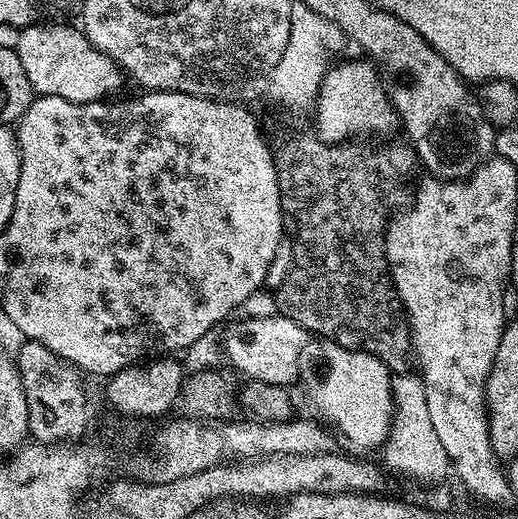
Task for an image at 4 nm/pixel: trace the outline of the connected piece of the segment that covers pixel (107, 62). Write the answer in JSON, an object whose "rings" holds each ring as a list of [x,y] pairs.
{"rings":[[[42,23],[28,25],[21,30],[21,44],[19,52],[21,62],[25,64],[27,79],[31,79],[34,94],[47,97],[62,97],[68,101],[100,101],[108,98],[123,82],[123,74],[117,64],[107,55],[103,55],[89,43],[80,28],[72,29],[65,23]]]}

